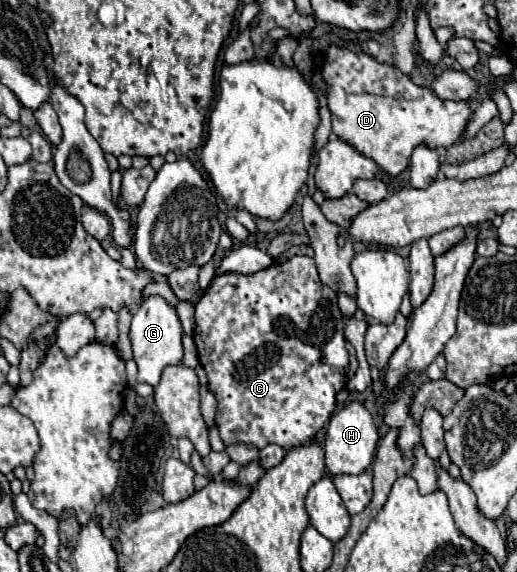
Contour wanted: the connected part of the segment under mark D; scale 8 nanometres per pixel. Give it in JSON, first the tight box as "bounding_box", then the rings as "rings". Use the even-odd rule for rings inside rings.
{"bounding_box":[322,44,472,176],"rings":[[[336,44],[328,46],[328,50],[324,54],[322,80],[326,82],[326,88],[328,88],[328,108],[332,112],[332,132],[340,140],[344,140],[352,148],[356,148],[360,154],[374,160],[382,170],[386,170],[392,176],[400,174],[408,166],[408,158],[418,144],[426,142],[430,148],[440,148],[440,146],[450,146],[450,144],[458,142],[472,118],[470,100],[460,100],[460,102],[440,100],[430,92],[430,88],[416,86],[396,66],[380,64],[366,52],[356,54],[348,48],[342,48]]]}

